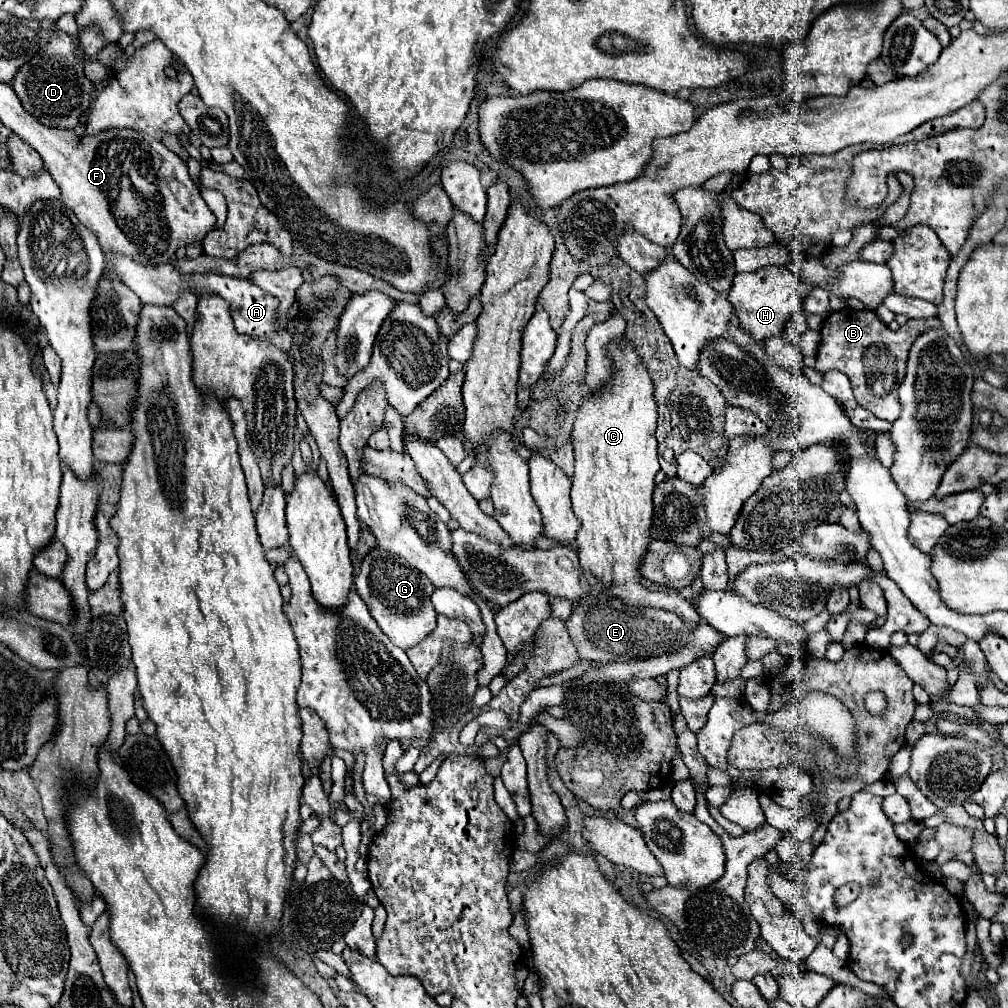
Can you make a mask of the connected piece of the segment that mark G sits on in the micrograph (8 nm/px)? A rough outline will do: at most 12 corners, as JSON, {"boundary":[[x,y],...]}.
{"boundary":[[372,550],[354,584],[380,630],[408,650],[436,628],[432,582]]}

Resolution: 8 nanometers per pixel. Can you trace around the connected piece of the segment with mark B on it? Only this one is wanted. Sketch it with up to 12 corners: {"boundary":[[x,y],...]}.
{"boundary":[[842,308],[820,326],[814,370],[848,374],[856,402],[900,416],[896,390],[918,334],[876,312]]}

